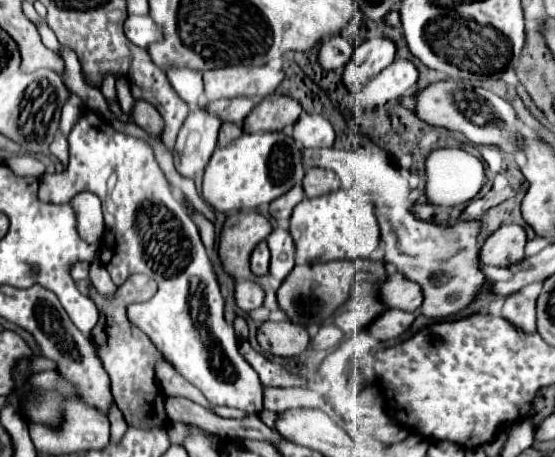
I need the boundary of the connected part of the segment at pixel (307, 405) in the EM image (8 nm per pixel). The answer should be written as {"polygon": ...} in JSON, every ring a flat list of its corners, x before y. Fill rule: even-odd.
{"polygon":[[266,387,264,389,264,409,284,413,286,409,322,409,326,411,326,401,320,393,302,387]]}

